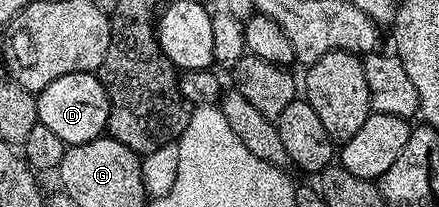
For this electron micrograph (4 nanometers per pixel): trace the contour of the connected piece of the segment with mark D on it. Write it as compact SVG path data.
M93 72L64 74L64 78L48 82L36 99L39 124L48 126L48 130L53 130L68 146L92 142L106 132L110 103L102 81Z

